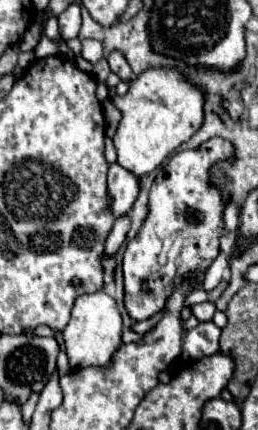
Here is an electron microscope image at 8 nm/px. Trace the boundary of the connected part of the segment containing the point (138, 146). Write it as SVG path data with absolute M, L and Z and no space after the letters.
M145 71L131 83L129 91L123 97L113 97L113 105L123 115L113 137L117 163L123 169L131 171L135 177L145 177L147 173L157 169L201 127L203 101L203 93L189 81L183 81L177 71Z

